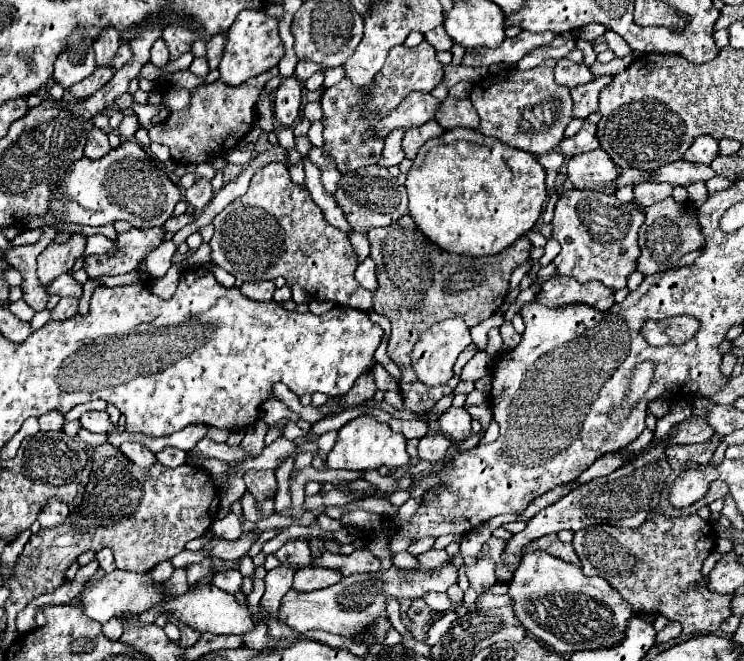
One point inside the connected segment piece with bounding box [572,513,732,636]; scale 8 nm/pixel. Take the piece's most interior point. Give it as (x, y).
(657, 568)

